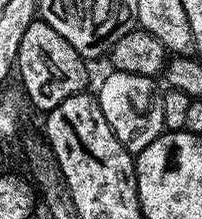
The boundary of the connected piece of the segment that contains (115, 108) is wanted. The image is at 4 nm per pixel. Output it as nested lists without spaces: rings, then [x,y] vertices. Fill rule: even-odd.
[[[110,70],[108,74],[101,88],[95,91],[95,98],[99,109],[103,109],[103,117],[107,117],[107,125],[111,125],[111,133],[119,137],[119,141],[130,153],[147,149],[147,145],[158,142],[166,134],[162,88],[157,87],[158,80],[115,70]]]

